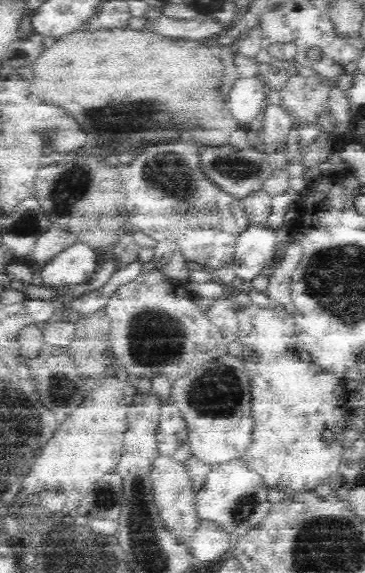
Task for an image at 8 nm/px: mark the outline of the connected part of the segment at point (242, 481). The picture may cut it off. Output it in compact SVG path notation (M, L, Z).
M231 460L228 464L211 466L201 490L194 491L194 504L199 520L213 522L232 537L245 535L265 520L272 504L267 499L269 488L265 488L263 479L245 466L244 460Z

